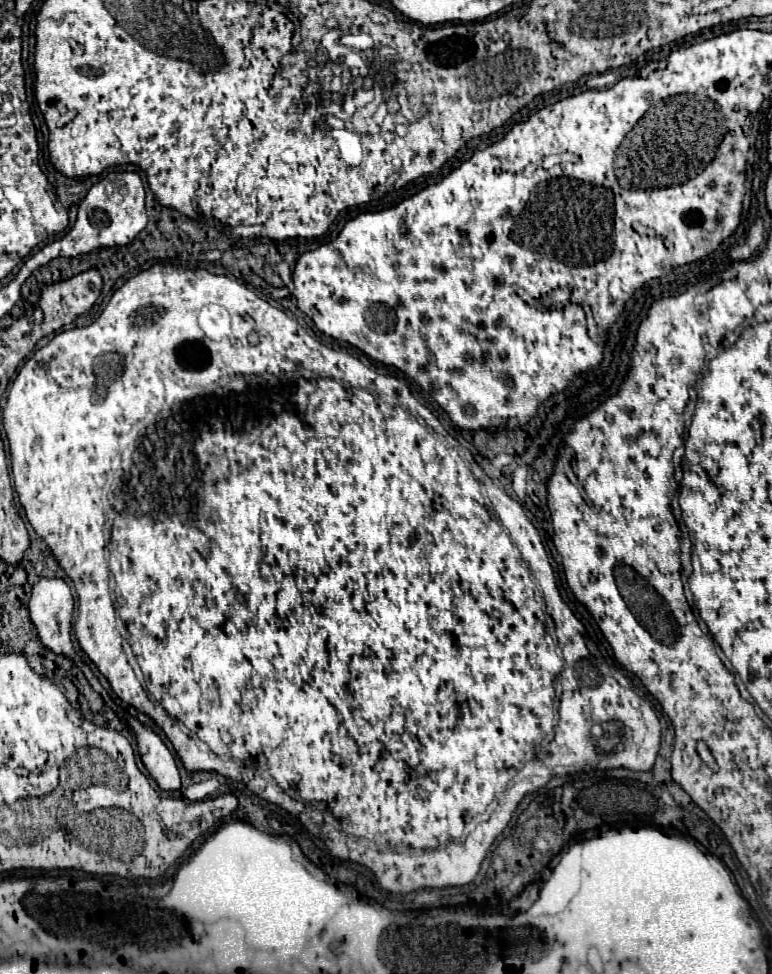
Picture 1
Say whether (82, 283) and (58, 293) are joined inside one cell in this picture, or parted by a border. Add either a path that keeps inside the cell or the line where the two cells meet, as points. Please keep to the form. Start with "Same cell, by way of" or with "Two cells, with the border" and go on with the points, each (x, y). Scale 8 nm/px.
Same cell, by way of (57, 291)

